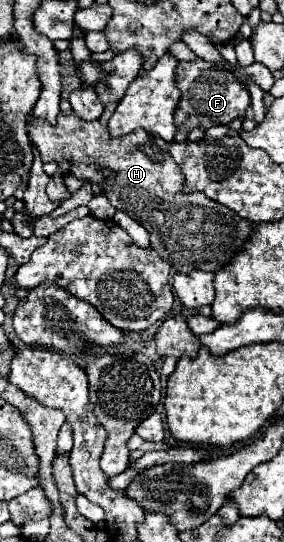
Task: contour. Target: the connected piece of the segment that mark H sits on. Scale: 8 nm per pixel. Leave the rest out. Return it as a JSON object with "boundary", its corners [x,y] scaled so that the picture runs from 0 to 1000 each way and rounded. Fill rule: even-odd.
{"boundary":[[[208,212],[201,231],[158,227],[151,220],[102,220],[95,242],[109,264],[137,275],[151,301],[215,301],[243,293],[257,301],[243,319],[363,345],[363,356],[405,386],[454,393],[454,400],[489,408],[532,430],[532,456],[567,478],[588,478],[616,500],[673,504],[708,496],[764,504],[799,493],[870,452],[891,430],[891,408],[849,404],[820,386],[729,367],[708,352],[644,356],[651,323],[637,308],[623,308],[595,286],[546,297],[496,275],[496,268],[539,264],[511,238],[482,238],[433,253],[349,256],[335,227],[342,223],[285,223],[264,212]],[[363,315],[391,315],[391,323],[370,327]]]}

